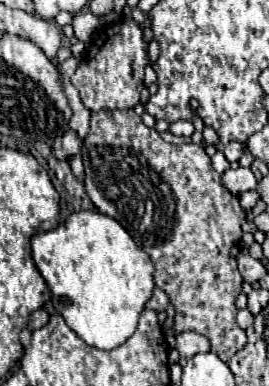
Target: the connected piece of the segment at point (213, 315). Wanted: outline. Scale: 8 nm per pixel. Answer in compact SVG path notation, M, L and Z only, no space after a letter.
M100 110L100 112L94 112L92 118L90 118L90 134L88 138L84 140L84 146L80 150L82 158L84 158L84 170L86 170L86 178L84 178L84 184L86 184L86 192L90 196L90 200L94 202L94 206L104 212L106 216L112 216L114 220L120 220L120 224L124 224L124 228L128 228L130 236L136 240L136 244L140 244L144 248L144 252L148 252L148 256L152 258L154 262L154 282L158 288L162 288L168 296L170 296L170 302L176 306L176 316L174 316L173 333L166 337L168 345L173 348L176 344L176 335L180 332L186 332L186 330L196 330L200 334L204 334L208 340L210 340L210 346L212 346L212 352L216 352L220 356L220 360L228 360L230 356L234 356L244 344L246 344L246 334L244 330L238 328L236 324L236 306L234 306L234 300L236 296L242 292L242 276L238 272L238 266L236 266L236 254L240 252L240 238L242 238L242 222L246 220L246 210L240 206L240 200L238 196L232 196L224 184L222 184L222 174L218 174L214 168L212 168L212 162L208 158L208 154L204 152L204 148L200 144L194 144L194 142L188 142L188 144L170 144L170 142L164 142L160 138L160 134L154 130L154 128L148 128L142 124L142 118L134 112L134 110Z

